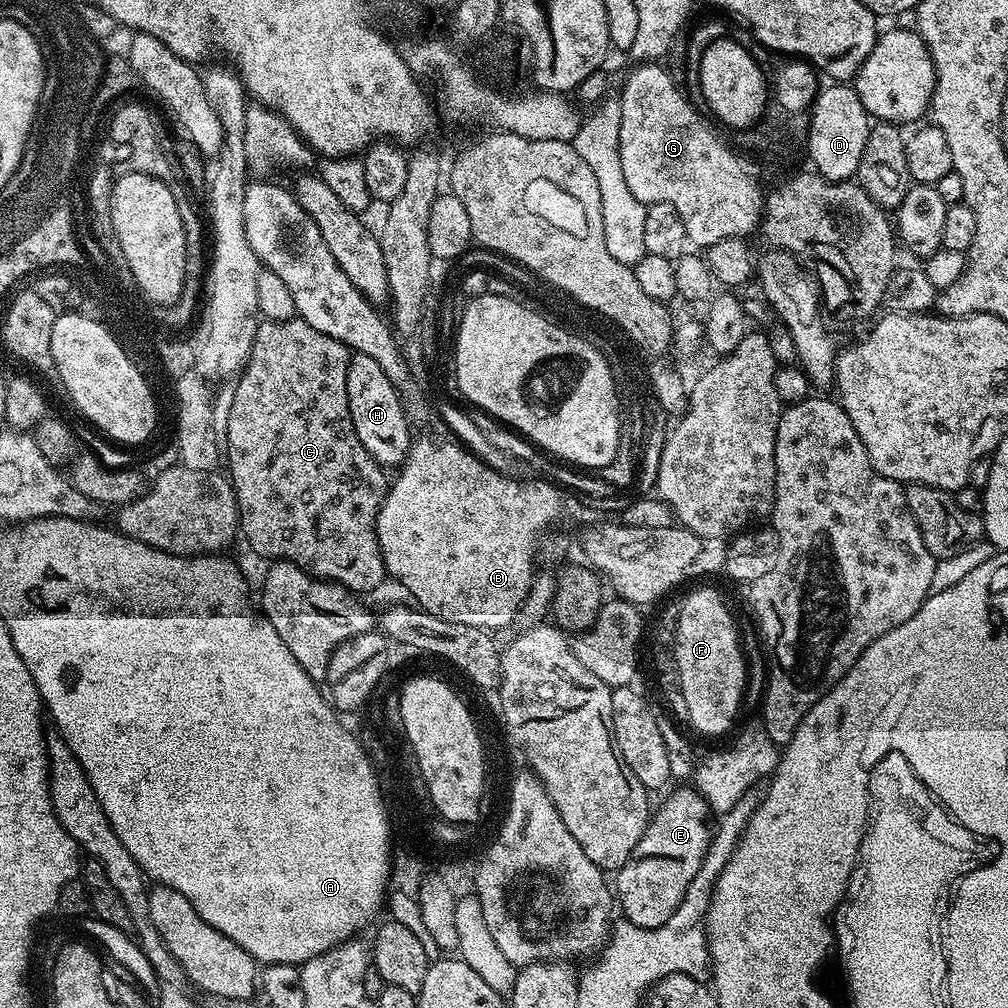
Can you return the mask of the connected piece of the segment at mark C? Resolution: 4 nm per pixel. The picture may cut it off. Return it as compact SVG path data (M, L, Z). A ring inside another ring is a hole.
M293 318L291 320L266 320L261 319L256 325L252 353L248 363L244 365L244 371L240 373L234 384L234 404L230 409L229 426L226 431L226 451L232 456L233 471L236 475L237 488L240 499L236 502L240 510L240 527L242 540L260 558L275 562L288 560L292 564L304 569L310 576L329 581L333 584L341 584L353 594L365 594L371 588L379 586L386 580L384 559L378 546L378 534L376 533L376 519L380 513L380 507L384 501L384 494L390 487L389 477L384 477L385 469L362 446L358 434L354 430L354 422L350 418L350 402L346 394L346 370L350 359L350 349L340 341L336 341L329 334L322 334L314 330L306 321Z

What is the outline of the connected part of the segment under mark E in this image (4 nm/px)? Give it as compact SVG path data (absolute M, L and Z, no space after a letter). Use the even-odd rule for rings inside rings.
M692 786L674 788L661 802L660 809L651 813L632 857L615 873L614 896L619 911L621 908L623 919L634 922L634 926L657 928L678 910L690 882L694 882L694 874L698 874L698 866L702 866L708 841L712 839L710 820L708 824L710 809L703 796Z

